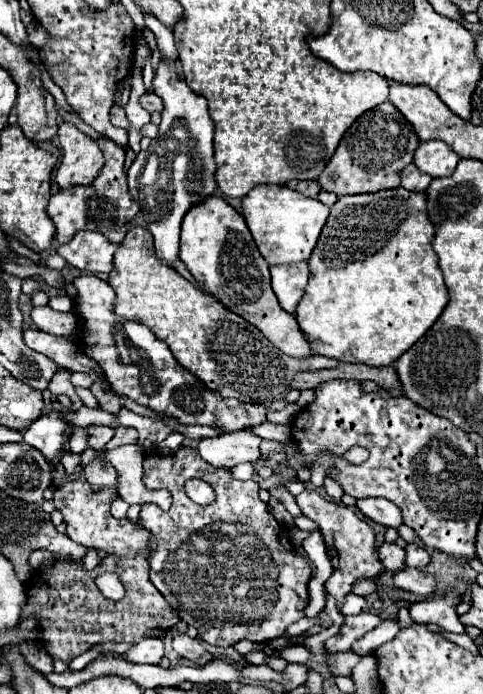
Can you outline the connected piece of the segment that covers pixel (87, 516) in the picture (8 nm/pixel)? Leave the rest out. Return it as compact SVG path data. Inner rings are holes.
M53 466L53 486L55 486L55 508L63 512L63 520L67 522L67 534L77 544L83 544L87 548L105 550L105 554L117 554L117 556L149 556L153 552L153 534L146 529L125 518L119 520L111 516L109 512L109 488L105 490L93 490L83 474L81 468L75 470L69 480L65 478L63 466Z

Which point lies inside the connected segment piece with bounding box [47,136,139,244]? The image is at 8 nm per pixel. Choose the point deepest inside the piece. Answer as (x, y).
(106, 206)

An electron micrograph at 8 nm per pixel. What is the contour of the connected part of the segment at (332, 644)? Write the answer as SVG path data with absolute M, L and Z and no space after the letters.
M365 612L361 616L349 616L345 620L345 624L339 628L339 632L335 636L331 636L325 646L331 652L339 652L339 650L349 650L353 646L353 642L357 642L363 634L371 632L375 626L379 626L383 622L381 616L373 614L373 612Z

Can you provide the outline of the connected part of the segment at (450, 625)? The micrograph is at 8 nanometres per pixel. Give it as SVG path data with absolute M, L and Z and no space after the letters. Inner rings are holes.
M449 588L441 596L427 598L423 602L417 602L411 606L411 618L413 622L419 624L439 624L447 632L457 632L463 634L465 626L459 622L457 614L457 604L461 600L461 594L455 588Z

